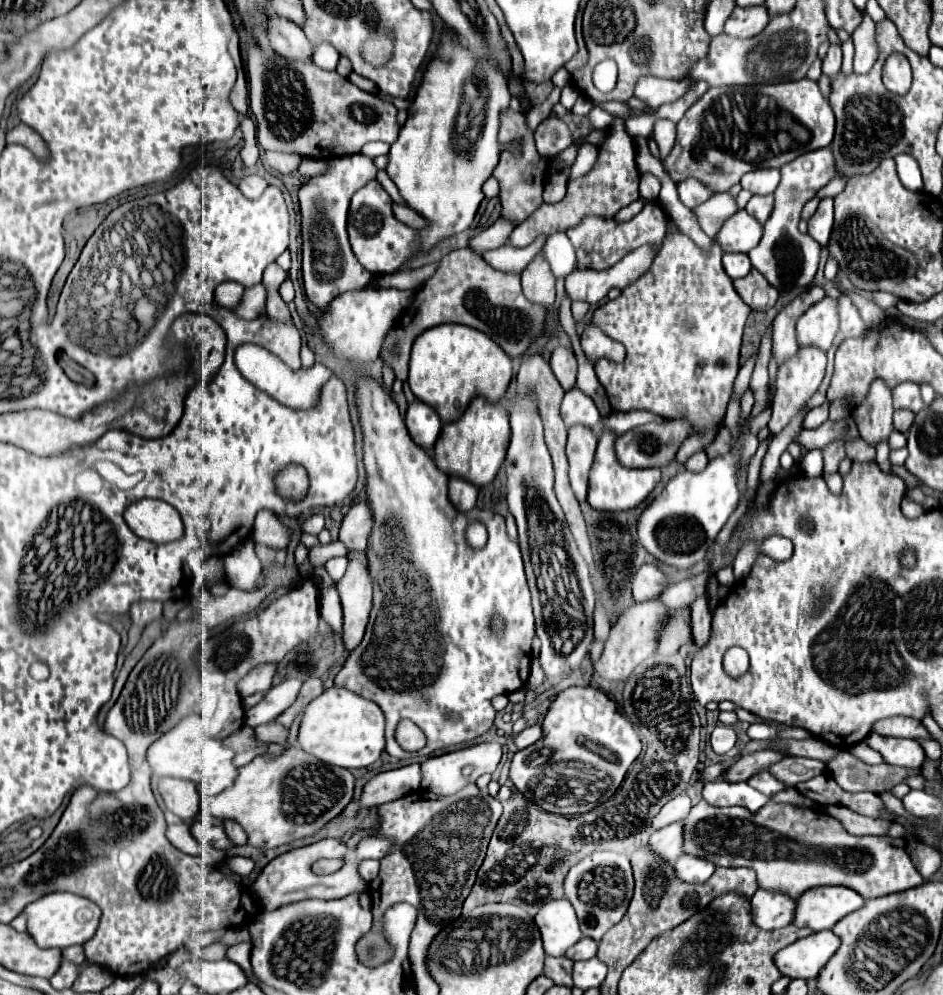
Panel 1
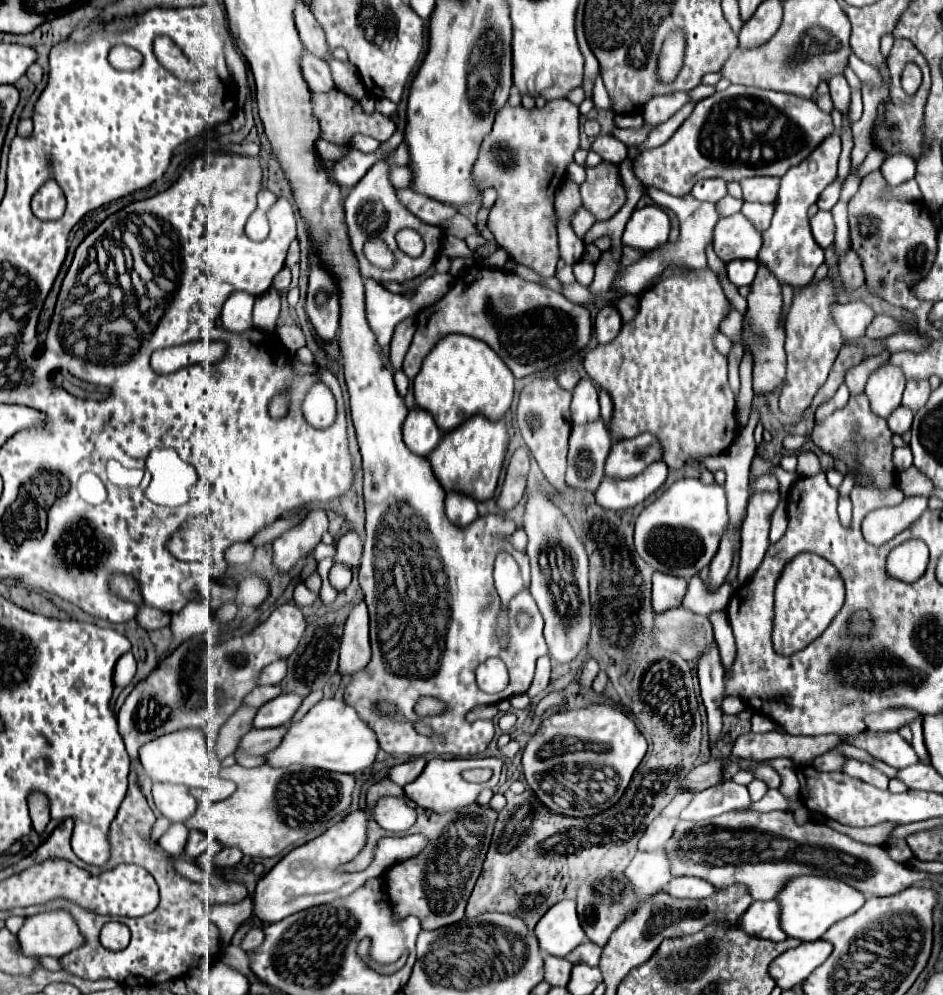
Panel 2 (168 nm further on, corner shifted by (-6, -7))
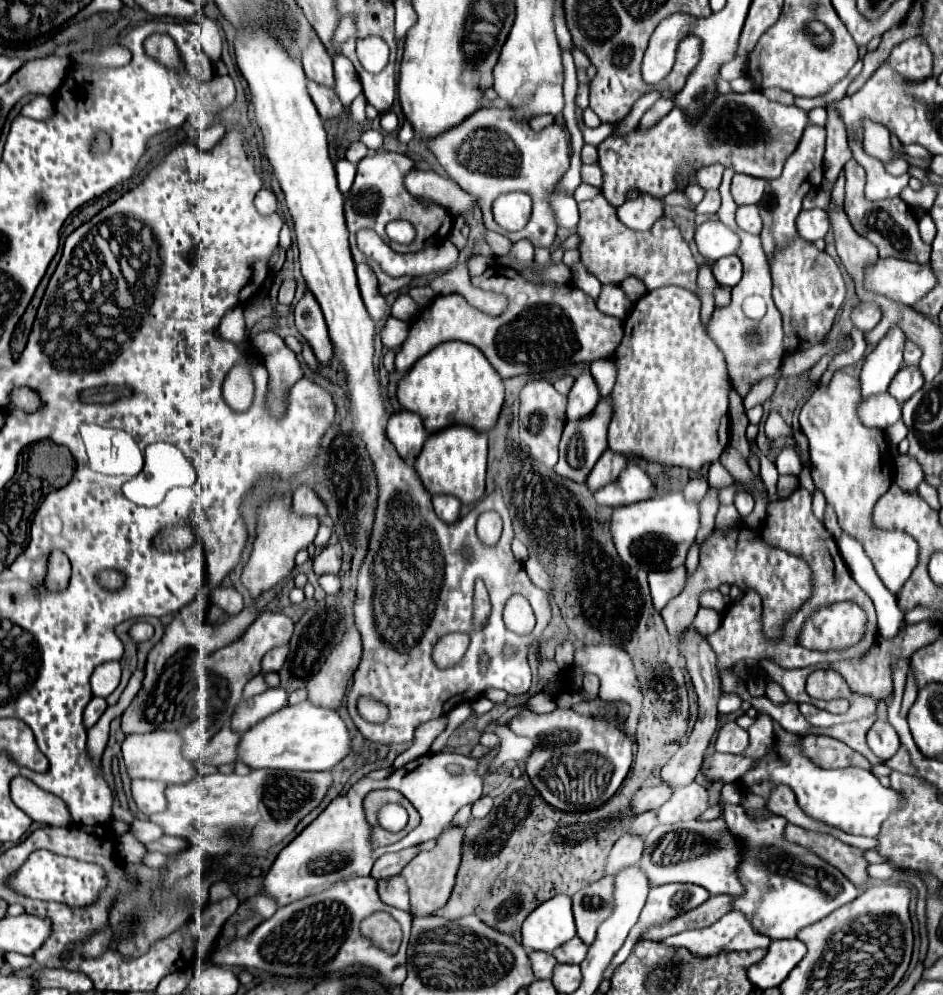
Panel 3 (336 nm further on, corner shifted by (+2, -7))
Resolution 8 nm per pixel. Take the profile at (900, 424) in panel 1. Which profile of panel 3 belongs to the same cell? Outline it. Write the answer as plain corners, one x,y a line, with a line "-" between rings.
889,393
871,395
861,399
857,415
863,425
885,429
901,419
901,405

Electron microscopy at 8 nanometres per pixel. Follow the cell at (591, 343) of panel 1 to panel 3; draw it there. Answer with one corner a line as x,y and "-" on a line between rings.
607,283
601,287
601,297
597,299
597,309
605,315
625,319
633,309
633,301
625,295
619,283

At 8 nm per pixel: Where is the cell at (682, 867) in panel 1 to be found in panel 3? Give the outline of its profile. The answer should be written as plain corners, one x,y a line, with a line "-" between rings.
669,883
669,885
659,885
659,887
651,887
647,903
639,915
639,921
633,925
629,937
625,939
623,947
619,949
619,953
613,957
609,969
605,971
605,979
611,979
611,973
615,971
615,967
619,967
619,963
623,963
631,949
633,943
649,929
655,925
663,925
671,919
675,919
677,915
683,915
695,907
699,907
701,903
705,903
709,897
709,893
699,887
699,885
689,885
689,883

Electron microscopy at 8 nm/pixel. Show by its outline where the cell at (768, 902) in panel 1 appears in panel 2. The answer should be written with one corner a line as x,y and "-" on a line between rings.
753,901
749,911
743,913
739,919
739,927
743,927
749,935
769,939
769,941
783,941
787,939
785,931
781,929
781,907
777,901

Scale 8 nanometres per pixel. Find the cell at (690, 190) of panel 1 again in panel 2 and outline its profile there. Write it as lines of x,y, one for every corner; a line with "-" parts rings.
703,179
697,181
691,189
691,195
699,201
721,201
727,195
727,183
723,179

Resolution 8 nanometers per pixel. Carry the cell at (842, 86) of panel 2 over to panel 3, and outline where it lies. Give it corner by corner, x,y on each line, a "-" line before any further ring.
829,111
829,123
827,123
827,149
825,149
825,183
831,185
843,165
853,157
849,145
847,145
847,133
845,127
835,111

